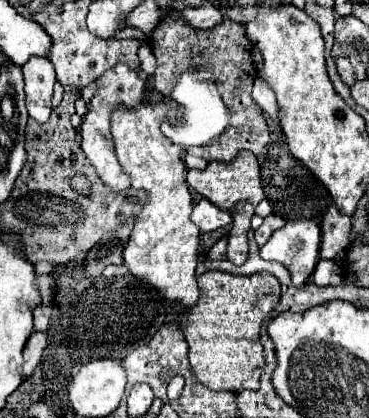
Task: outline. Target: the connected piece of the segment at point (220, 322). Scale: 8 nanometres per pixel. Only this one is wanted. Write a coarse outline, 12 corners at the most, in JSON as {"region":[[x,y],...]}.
{"region":[[270,273],[198,277],[180,315],[198,381],[260,387],[260,327],[280,301]]}

